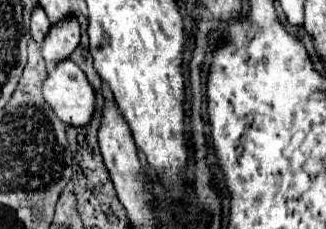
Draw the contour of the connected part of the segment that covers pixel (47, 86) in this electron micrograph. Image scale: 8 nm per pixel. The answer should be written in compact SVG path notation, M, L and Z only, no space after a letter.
M71 60L55 66L43 82L43 96L55 114L75 128L87 128L95 114L95 90L85 72Z

